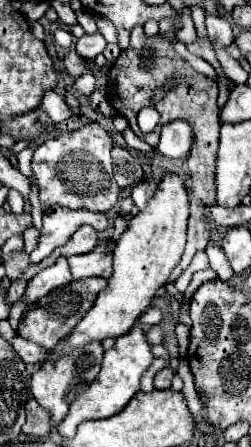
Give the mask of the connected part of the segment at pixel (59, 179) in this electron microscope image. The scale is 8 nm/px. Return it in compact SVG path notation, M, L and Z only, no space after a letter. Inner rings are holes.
M90 122L74 132L66 132L64 136L46 140L34 152L32 172L38 182L38 196L42 204L42 214L48 214L52 206L62 208L86 208L92 212L108 212L118 204L120 188L112 174L112 152L114 140L110 134L98 124ZM70 148L80 148L78 154L70 160Z

